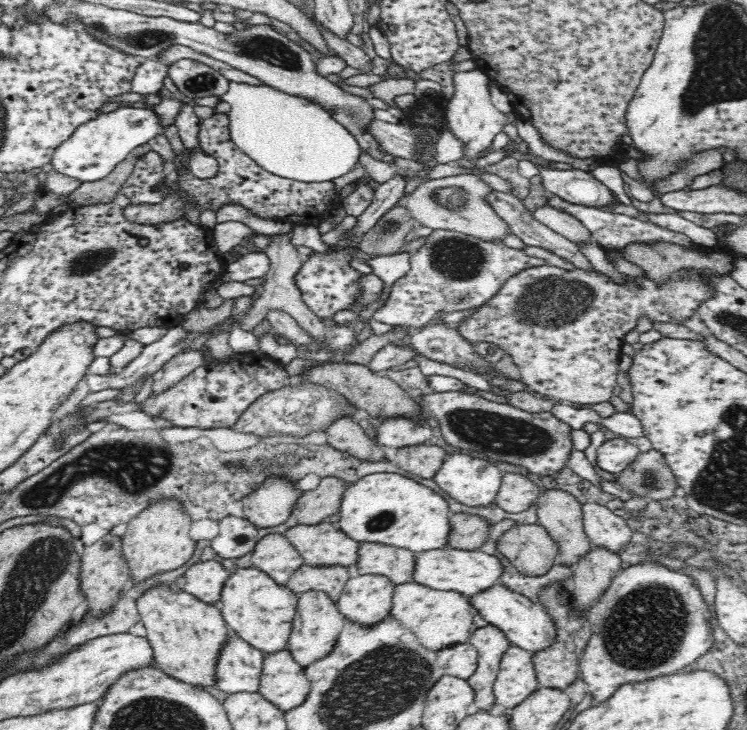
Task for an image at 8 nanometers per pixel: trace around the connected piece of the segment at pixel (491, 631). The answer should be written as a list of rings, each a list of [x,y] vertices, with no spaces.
[[[490,624],[477,628],[470,635],[469,643],[475,646],[478,651],[478,668],[467,679],[476,691],[474,709],[495,711],[493,686],[500,670],[500,660],[512,644],[502,629]]]

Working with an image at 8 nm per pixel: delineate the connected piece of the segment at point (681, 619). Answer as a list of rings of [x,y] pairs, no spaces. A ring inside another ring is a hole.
[[[649,562],[622,570],[585,614],[587,621],[592,623],[592,636],[578,660],[579,674],[588,684],[590,694],[600,703],[607,701],[622,684],[678,674],[688,664],[694,664],[698,658],[707,654],[715,642],[713,617],[696,585],[697,581],[680,570],[675,572],[658,562]]]

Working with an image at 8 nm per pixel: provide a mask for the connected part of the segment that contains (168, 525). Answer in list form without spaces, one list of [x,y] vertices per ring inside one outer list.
[[[164,498],[152,502],[146,510],[142,510],[127,523],[121,551],[133,584],[152,579],[157,573],[168,573],[168,570],[174,570],[188,562],[196,548],[196,542],[188,535],[191,522],[189,514],[185,513],[177,498]]]

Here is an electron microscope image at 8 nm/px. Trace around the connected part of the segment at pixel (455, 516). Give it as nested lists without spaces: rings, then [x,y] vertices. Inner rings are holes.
[[[452,512],[449,523],[447,547],[458,550],[479,550],[491,531],[489,522],[478,515]]]

